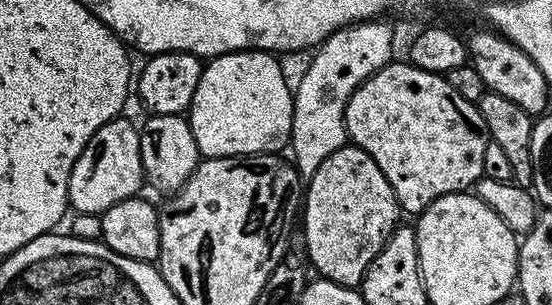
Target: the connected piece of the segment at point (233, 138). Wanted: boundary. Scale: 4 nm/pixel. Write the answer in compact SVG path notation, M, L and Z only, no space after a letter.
M248 50L212 56L204 63L189 109L200 157L279 154L288 147L297 100L275 60L272 53Z

